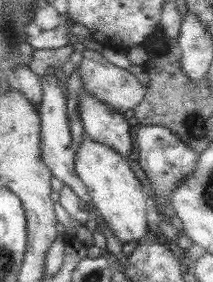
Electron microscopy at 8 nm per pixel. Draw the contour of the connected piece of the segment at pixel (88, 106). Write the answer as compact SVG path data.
M81 91L77 99L79 115L88 138L115 150L127 160L127 157L131 155L133 143L131 143L129 132L131 126L124 114L97 101L96 97L91 97L85 91Z

